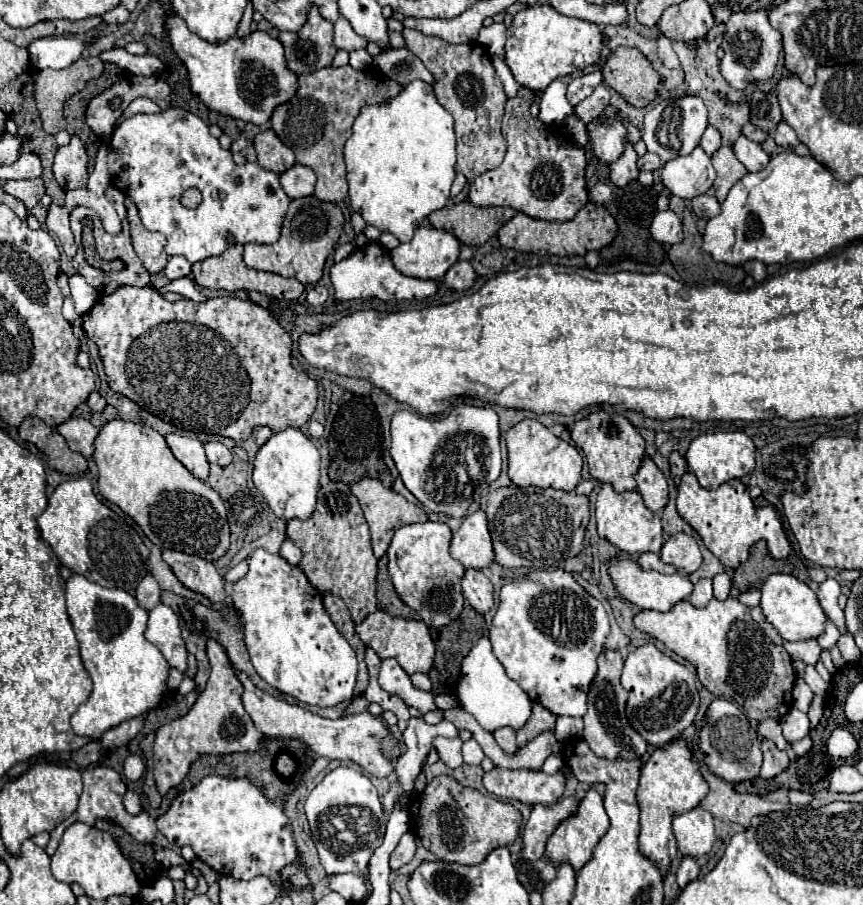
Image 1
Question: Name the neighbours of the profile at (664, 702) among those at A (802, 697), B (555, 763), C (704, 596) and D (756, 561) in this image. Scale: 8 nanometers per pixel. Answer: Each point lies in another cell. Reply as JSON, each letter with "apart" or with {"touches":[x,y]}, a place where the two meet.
{"A":"apart","B":"apart","C":"apart","D":"apart"}

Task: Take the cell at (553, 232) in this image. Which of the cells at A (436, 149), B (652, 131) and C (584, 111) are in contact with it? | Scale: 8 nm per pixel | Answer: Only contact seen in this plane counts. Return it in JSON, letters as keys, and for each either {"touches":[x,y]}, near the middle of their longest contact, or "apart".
{"A":"apart","B":"apart","C":"apart"}

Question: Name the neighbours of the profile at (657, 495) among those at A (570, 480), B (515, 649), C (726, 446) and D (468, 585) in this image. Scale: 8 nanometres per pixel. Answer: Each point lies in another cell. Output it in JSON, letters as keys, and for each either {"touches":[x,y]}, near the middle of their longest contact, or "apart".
{"A":"apart","B":"apart","C":"apart","D":"apart"}

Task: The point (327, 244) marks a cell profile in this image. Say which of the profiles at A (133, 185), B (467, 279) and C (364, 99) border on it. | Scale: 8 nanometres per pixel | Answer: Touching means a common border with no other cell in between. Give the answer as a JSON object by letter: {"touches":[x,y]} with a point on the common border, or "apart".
{"A":{"touches":[280,231]},"B":"apart","C":{"touches":[324,200]}}

